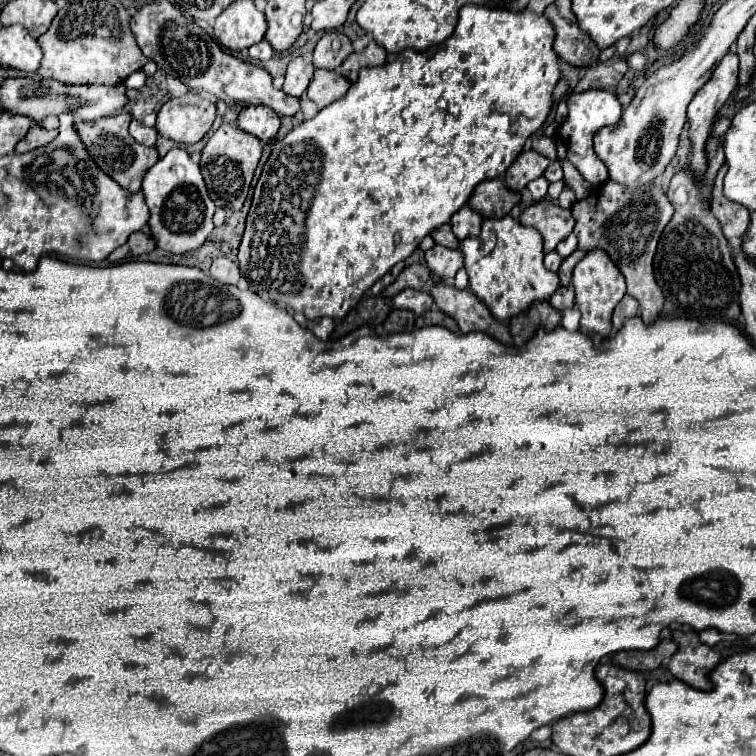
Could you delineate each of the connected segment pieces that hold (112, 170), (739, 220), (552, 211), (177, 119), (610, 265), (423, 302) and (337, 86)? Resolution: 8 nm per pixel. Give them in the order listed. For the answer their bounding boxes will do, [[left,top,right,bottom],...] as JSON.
[[74,112,158,192],[710,164,750,240],[520,200,574,252],[156,92,216,144],[572,250,626,338],[394,288,434,314],[306,70,350,108]]

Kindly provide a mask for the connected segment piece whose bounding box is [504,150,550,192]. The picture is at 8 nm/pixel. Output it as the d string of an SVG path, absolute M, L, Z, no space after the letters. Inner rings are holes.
M524 150L514 164L506 170L504 174L504 182L510 190L520 192L530 180L536 180L538 176L544 174L544 170L548 168L550 160L542 154L538 154L536 150Z

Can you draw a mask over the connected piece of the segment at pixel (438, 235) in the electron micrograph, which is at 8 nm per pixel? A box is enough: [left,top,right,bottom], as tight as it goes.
[430,224,460,248]

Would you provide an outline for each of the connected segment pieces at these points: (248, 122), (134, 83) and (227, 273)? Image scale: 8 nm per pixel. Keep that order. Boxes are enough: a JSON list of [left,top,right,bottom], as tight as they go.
[[238,106,280,142],[124,69,146,89],[210,258,240,284]]

